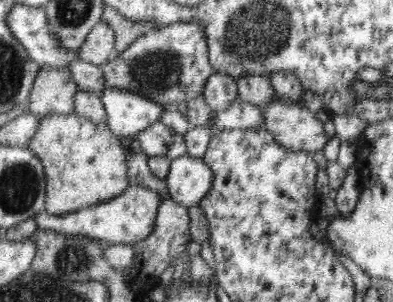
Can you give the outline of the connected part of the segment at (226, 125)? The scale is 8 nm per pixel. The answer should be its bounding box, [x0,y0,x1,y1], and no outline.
[208,98,264,130]

